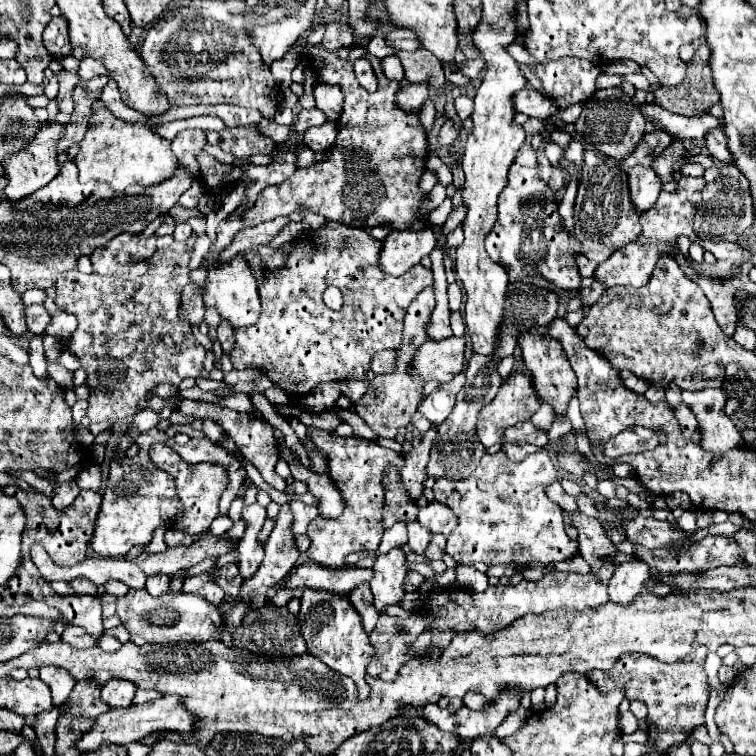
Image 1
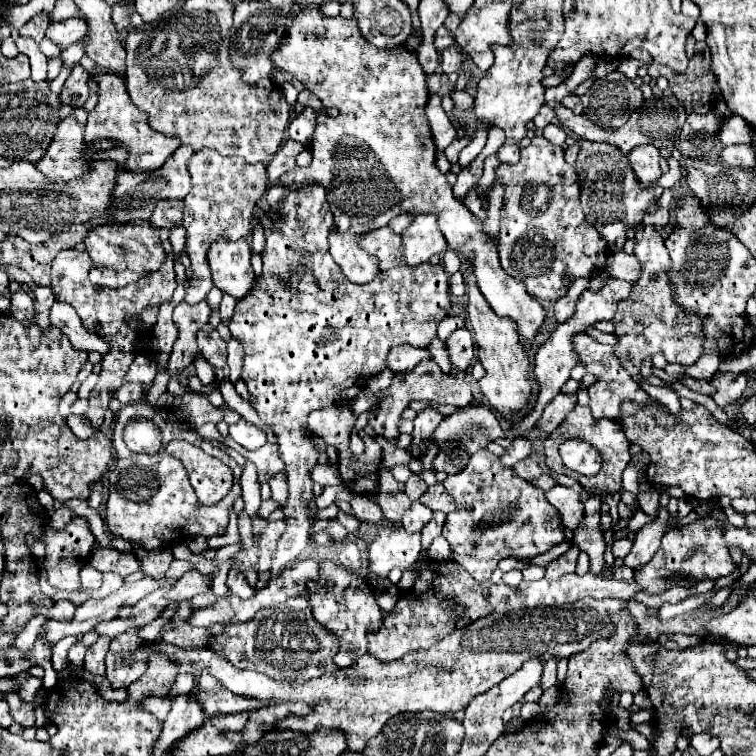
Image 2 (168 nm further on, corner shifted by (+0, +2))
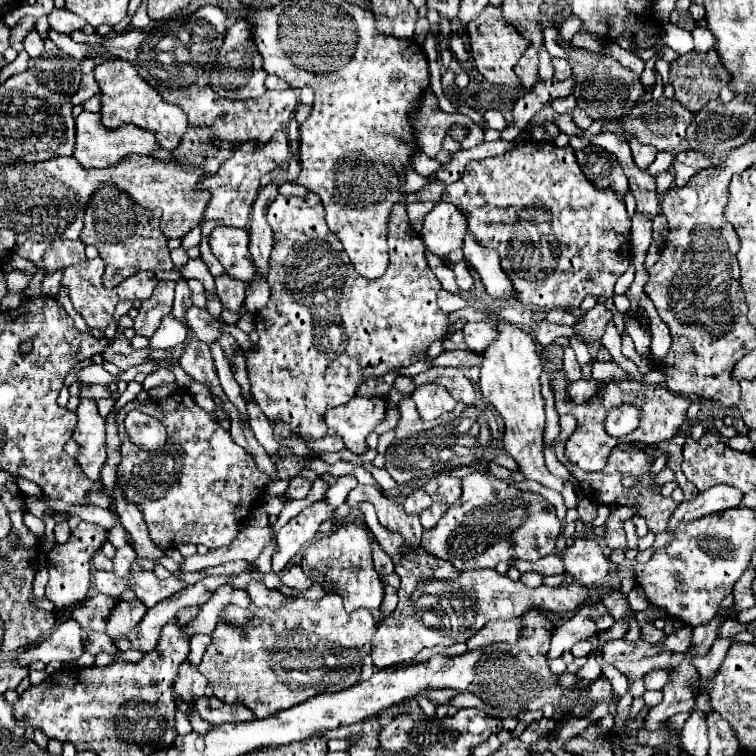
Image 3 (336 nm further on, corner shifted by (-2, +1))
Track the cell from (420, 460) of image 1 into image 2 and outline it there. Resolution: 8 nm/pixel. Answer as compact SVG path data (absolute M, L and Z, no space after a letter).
M425 409L421 413L417 413L415 417L415 431L413 431L413 447L417 449L423 449L429 441L431 441L431 435L433 435L433 429L437 429L437 425L441 423L443 415L435 409Z

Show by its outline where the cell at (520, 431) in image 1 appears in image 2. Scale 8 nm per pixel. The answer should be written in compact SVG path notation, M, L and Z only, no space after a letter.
M559 393L559 395L545 407L541 419L535 423L535 429L541 431L545 437L553 435L553 433L559 429L561 421L565 421L567 413L569 413L575 405L577 405L577 395L563 395L563 393Z

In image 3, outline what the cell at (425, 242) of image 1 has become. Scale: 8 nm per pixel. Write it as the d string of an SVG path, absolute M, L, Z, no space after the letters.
M439 202L435 204L435 208L425 216L425 224L421 230L421 238L425 242L425 246L439 258L445 258L449 252L457 250L463 246L463 238L467 236L467 212L459 210L457 206Z

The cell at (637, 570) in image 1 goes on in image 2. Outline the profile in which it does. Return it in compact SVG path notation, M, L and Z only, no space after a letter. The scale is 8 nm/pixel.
M661 509L657 521L647 523L645 527L641 527L641 529L637 531L633 549L631 549L631 553L623 559L627 567L637 569L637 567L647 565L647 563L651 561L651 557L653 557L655 551L659 549L659 541L661 541L661 537L663 537L663 533L669 529L669 523L667 523L669 519L671 519L671 515L667 513L667 509Z

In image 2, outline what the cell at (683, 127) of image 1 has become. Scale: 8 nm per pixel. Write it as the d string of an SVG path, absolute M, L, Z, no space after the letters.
M729 115L729 117L723 117L719 123L717 141L721 141L723 145L733 145L733 143L751 145L755 141L755 135L753 135L753 129L749 129L749 125L741 117Z

